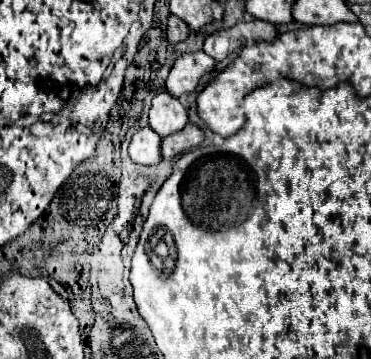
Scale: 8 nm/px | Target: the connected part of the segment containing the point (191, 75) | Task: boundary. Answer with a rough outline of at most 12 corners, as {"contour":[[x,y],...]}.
{"contour":[[202,50],[176,58],[166,92],[174,98],[192,92],[214,70]]}

